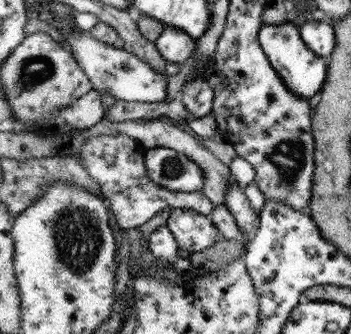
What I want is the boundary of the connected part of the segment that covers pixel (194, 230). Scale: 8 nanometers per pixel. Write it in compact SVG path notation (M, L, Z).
M175 208L171 211L166 226L174 234L178 248L191 254L202 252L219 241L220 233L213 221L192 209Z

